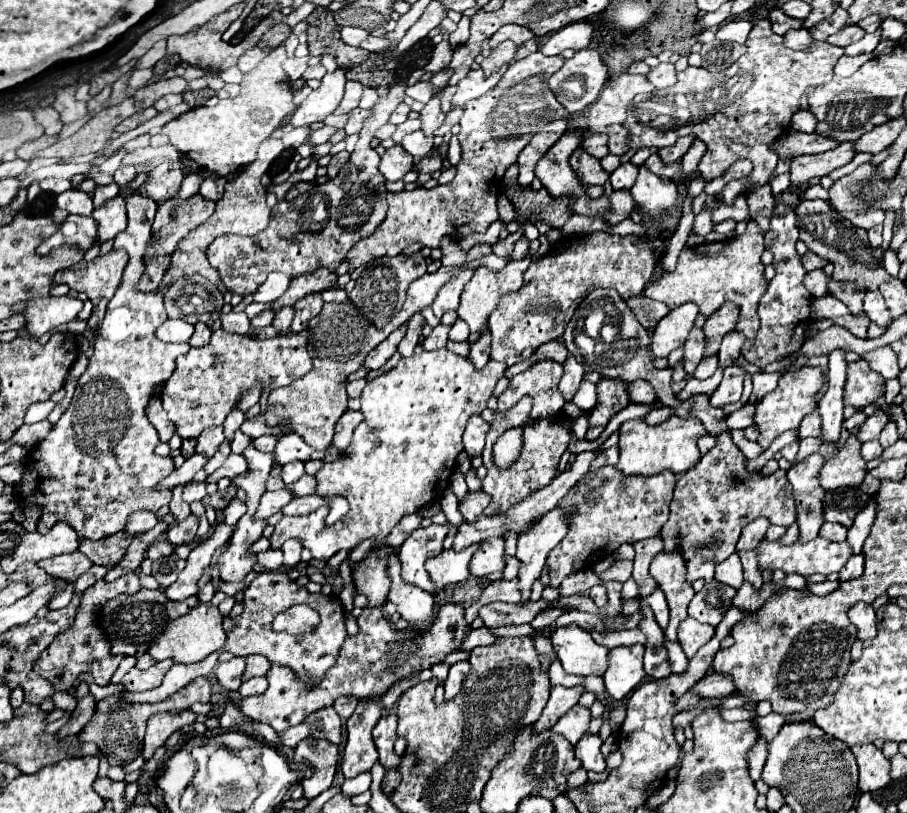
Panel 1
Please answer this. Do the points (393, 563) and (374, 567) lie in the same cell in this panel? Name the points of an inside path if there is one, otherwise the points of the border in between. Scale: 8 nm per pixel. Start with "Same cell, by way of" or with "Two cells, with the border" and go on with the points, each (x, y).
Two cells, with the border (387, 599), (388, 592), (390, 591), (391, 582), (386, 572), (385, 561), (387, 560), (388, 554), (391, 551)

